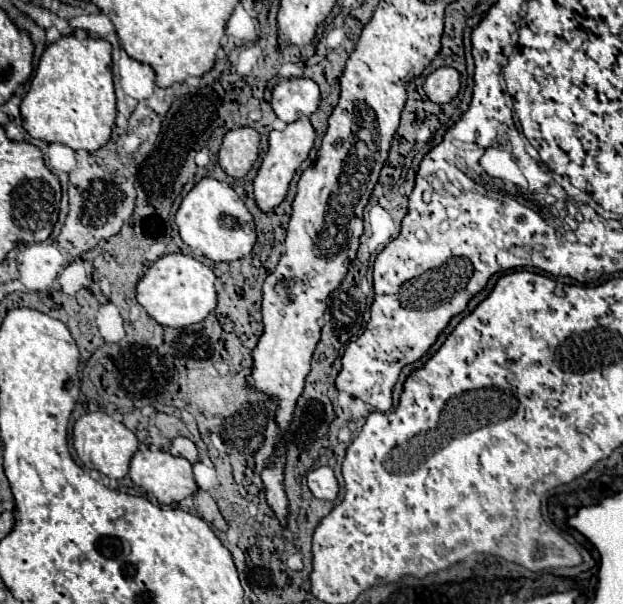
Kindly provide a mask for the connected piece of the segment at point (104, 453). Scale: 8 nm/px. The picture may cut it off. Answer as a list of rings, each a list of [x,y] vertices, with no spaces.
[[[103,411],[87,413],[75,421],[73,427],[73,447],[87,469],[95,469],[111,479],[123,479],[129,471],[129,461],[133,453],[139,449],[139,441],[133,431],[123,427],[123,423],[115,421]]]

